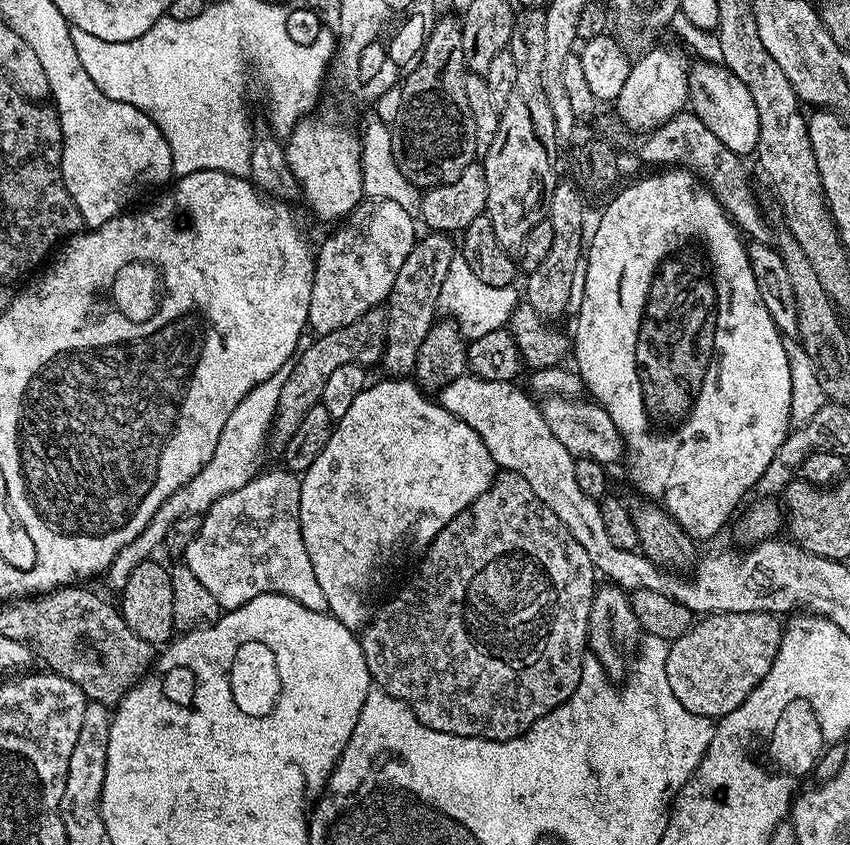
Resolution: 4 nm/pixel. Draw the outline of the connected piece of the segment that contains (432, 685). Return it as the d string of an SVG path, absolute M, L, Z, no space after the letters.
M504 474L498 479L495 479L486 494L479 496L470 507L459 512L443 530L435 533L430 543L432 543L432 546L429 552L425 554L424 561L420 564L419 576L414 577L412 584L406 585L377 616L375 613L375 615L369 619L366 627L363 629L362 635L359 637L360 649L366 658L366 666L368 667L368 675L371 683L386 694L390 694L399 700L405 700L412 708L412 711L415 712L416 717L426 726L430 726L434 730L445 732L446 734L454 734L455 736L470 736L473 740L512 740L516 736L527 732L528 729L531 728L532 725L537 724L543 716L547 716L549 712L553 712L555 708L559 708L560 705L565 704L571 696L577 695L576 687L579 684L580 672L583 669L583 658L586 651L586 641L588 639L588 610L591 608L593 595L598 588L598 585L596 585L598 571L596 567L591 564L589 555L586 554L582 546L575 541L574 535L570 534L570 530L535 496L534 491L532 491L526 481L521 480L518 475L513 474Z

